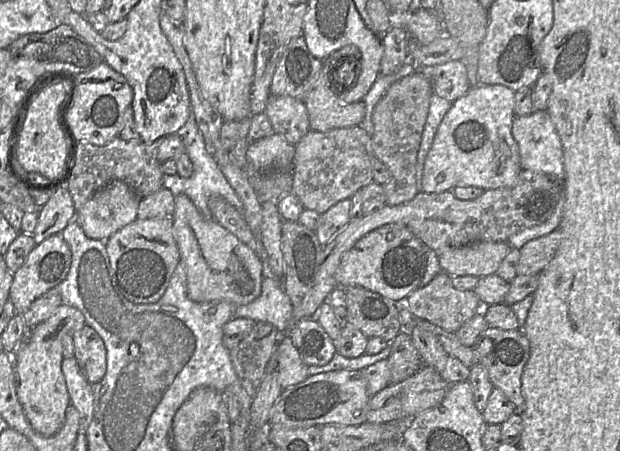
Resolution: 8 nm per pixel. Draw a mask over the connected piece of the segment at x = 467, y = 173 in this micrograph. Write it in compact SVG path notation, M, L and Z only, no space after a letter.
M478 84L452 103L438 127L427 154L422 176L425 193L452 191L458 186L475 186L484 190L509 188L516 185L522 170L520 149L512 134L515 116L515 91L501 84Z

